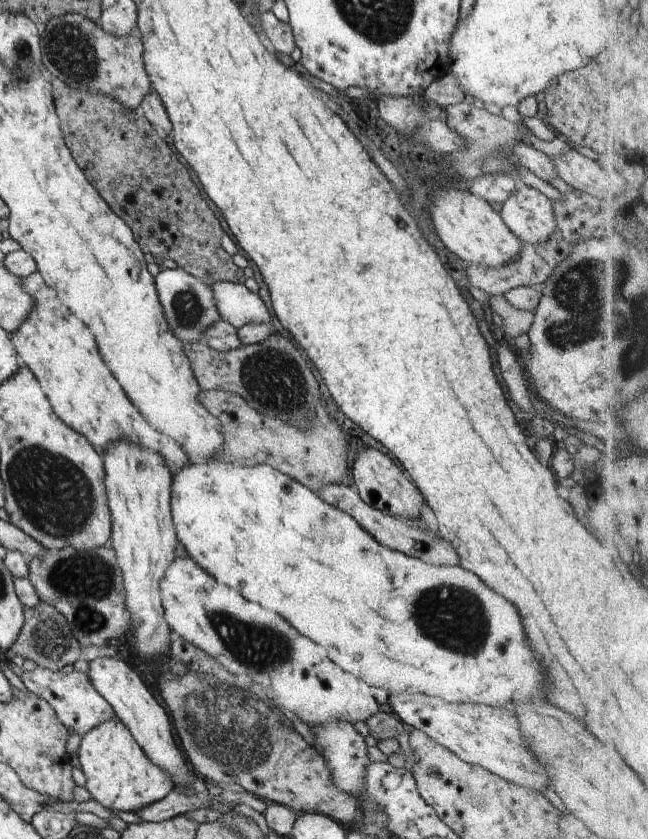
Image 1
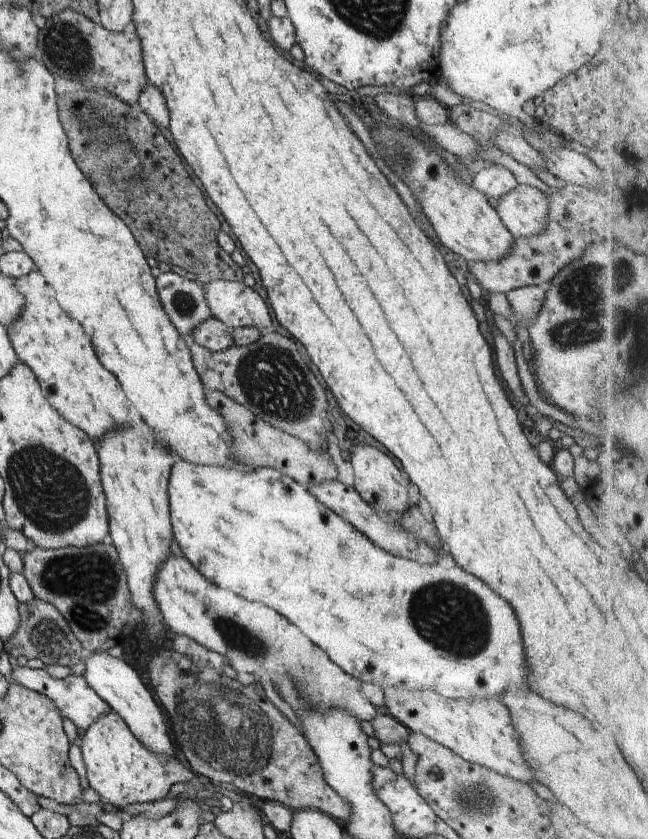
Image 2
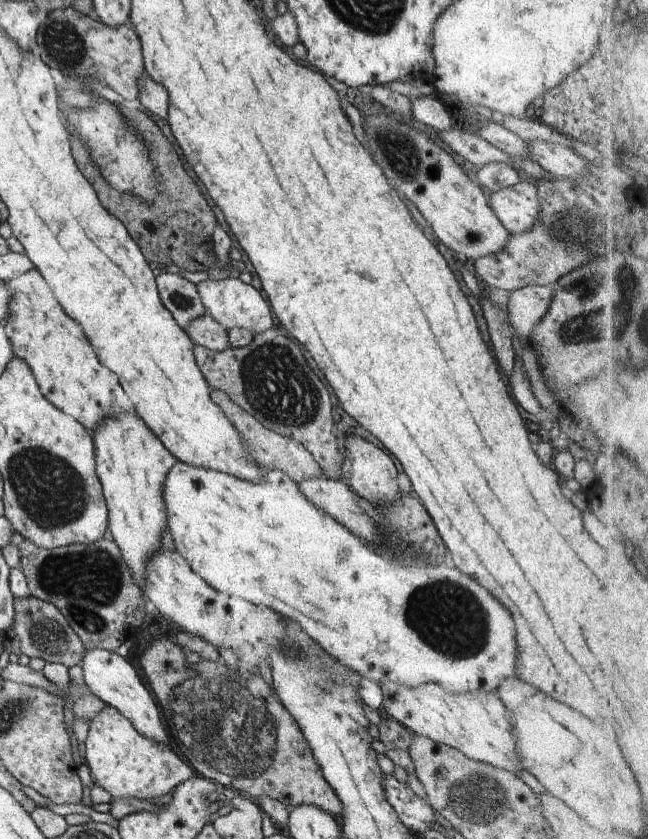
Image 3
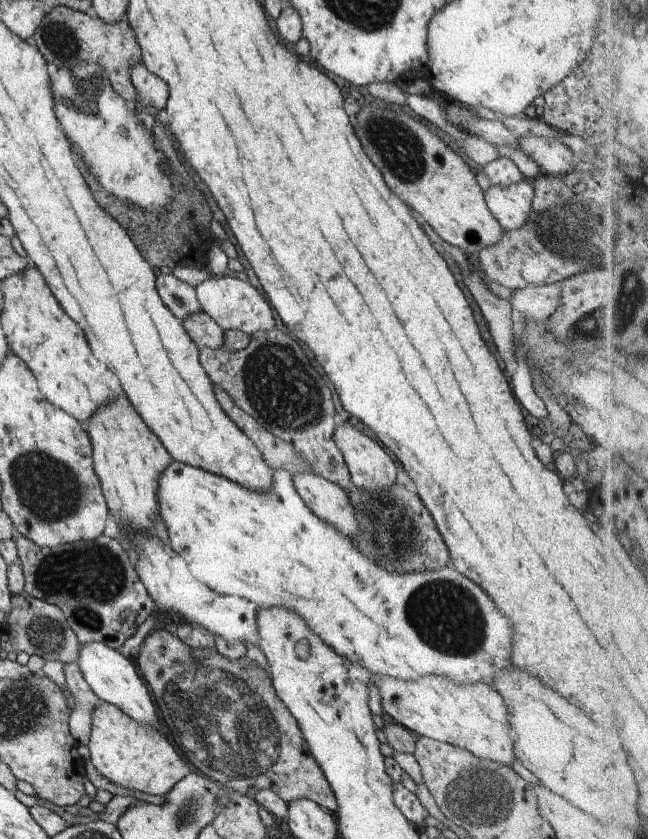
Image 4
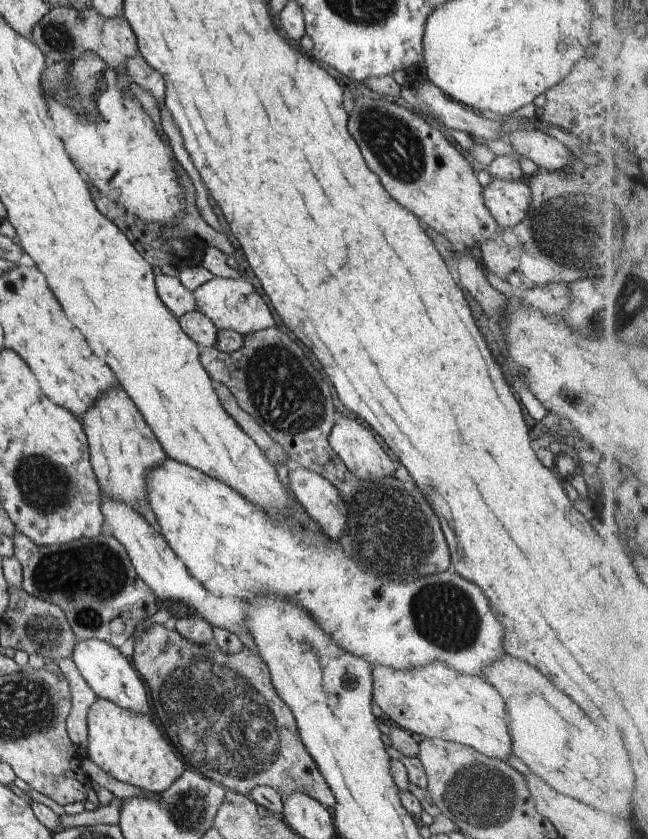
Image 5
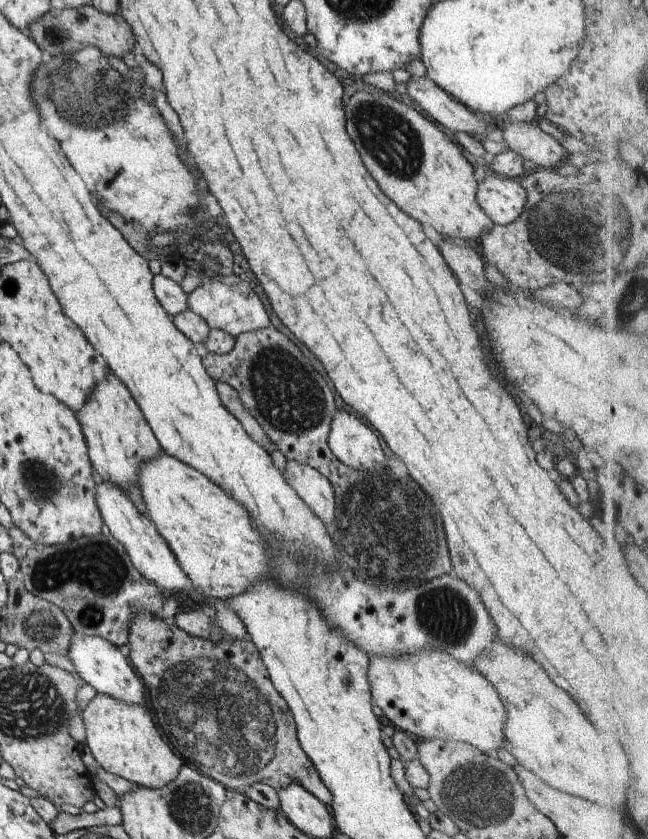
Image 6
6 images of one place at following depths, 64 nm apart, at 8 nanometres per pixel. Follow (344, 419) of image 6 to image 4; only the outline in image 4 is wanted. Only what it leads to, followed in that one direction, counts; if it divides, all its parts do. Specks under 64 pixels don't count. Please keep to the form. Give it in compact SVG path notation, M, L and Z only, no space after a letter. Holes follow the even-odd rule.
M342 424L334 430L334 444L338 446L338 450L342 451L346 466L348 467L354 486L369 492L380 490L380 488L390 488L396 482L396 474L398 474L398 466L394 464L394 460L384 452L384 448L378 442L368 438L364 432L356 430L355 426L350 424Z

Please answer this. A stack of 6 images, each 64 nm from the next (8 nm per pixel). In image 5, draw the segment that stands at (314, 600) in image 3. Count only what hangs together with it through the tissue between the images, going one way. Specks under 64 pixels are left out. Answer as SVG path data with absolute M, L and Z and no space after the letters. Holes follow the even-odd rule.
M167 457L161 466L148 472L146 496L160 526L160 534L182 560L190 576L203 584L210 594L243 600L268 596L272 600L296 602L310 612L314 622L318 622L340 648L366 660L372 667L386 666L400 672L410 672L438 660L456 672L482 676L486 666L502 658L502 622L492 614L484 592L476 584L450 572L416 578L412 582L392 582L378 578L374 572L366 572L357 559L346 554L336 540L312 522L311 516L290 490L287 464L282 462L274 466L286 492L290 492L290 514L282 520L272 518L230 486L173 458Z

